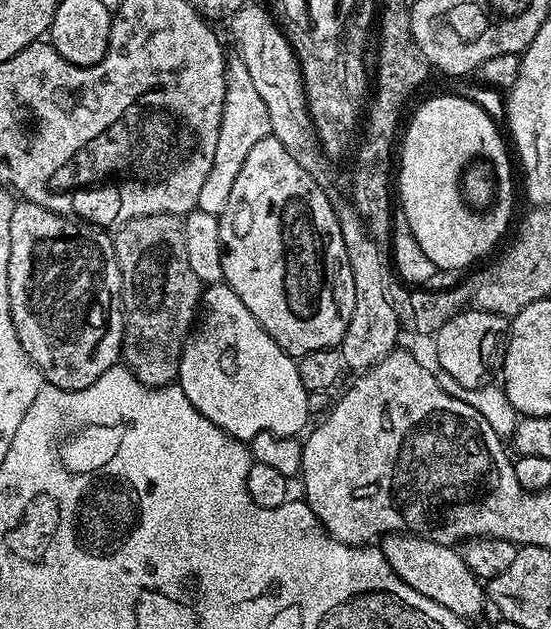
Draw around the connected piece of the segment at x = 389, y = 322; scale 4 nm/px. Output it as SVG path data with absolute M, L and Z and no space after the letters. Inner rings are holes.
M373 241L367 242L363 246L357 246L353 249L348 250L348 261L352 265L352 281L356 285L356 305L352 305L352 317L348 321L348 329L346 330L346 332L344 333L344 337L342 338L340 350L342 352L342 360L346 362L347 368L349 368L351 372L354 370L354 373L361 373L363 371L370 370L370 368L376 366L376 364L378 364L378 362L382 358L384 358L384 356L387 355L388 352L395 350L395 348L399 346L398 331L400 332L400 324L398 318L396 317L396 309L392 309L392 301L388 297L388 280L386 280L386 267L388 271L388 259L385 254L384 256L382 256L382 251L383 248Z

